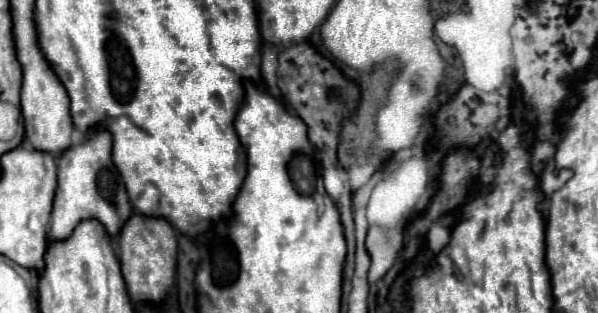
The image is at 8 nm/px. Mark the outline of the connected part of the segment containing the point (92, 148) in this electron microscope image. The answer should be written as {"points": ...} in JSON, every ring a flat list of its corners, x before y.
{"points":[[94,131,86,135,82,145,72,147,58,157,58,189,48,237,50,241,64,241,74,233,80,221,96,219,104,225,106,235,116,239,116,229,120,229,128,217,132,217,132,205,124,181,112,163,112,135,108,131]]}

